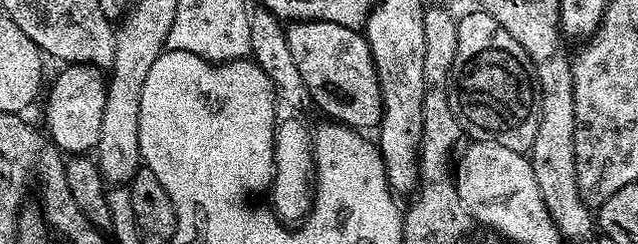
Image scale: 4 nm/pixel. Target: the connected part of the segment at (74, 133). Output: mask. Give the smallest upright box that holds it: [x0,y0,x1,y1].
[44,64,108,156]

